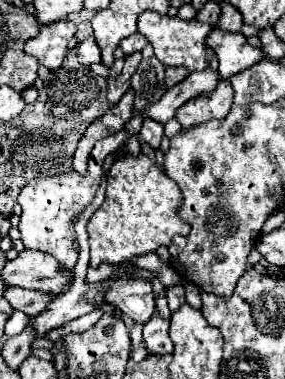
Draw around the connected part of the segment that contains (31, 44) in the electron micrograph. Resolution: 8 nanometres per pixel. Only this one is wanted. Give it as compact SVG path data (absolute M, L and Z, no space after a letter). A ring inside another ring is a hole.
M69 19L41 25L39 35L25 43L25 53L33 55L47 69L59 69L67 53L67 43L75 31L75 23Z

